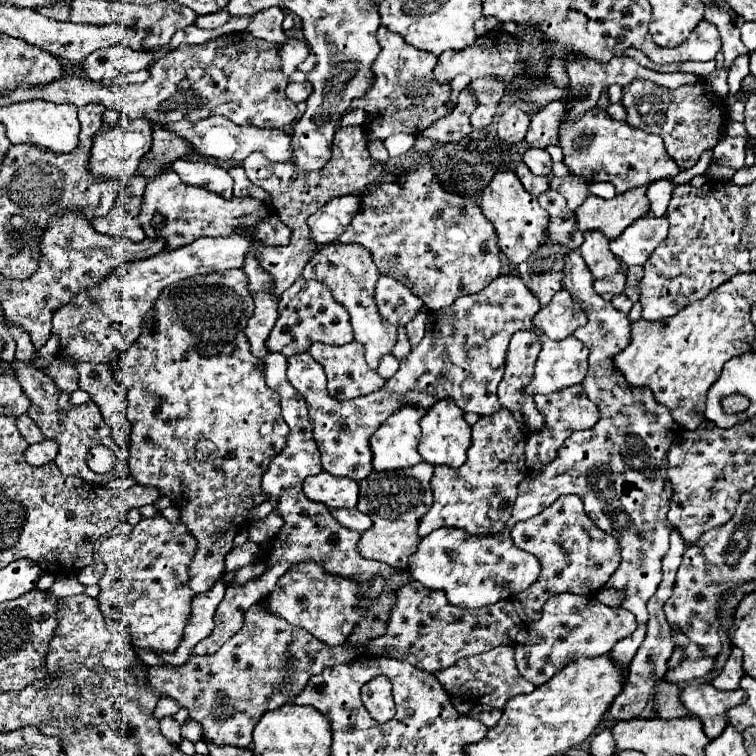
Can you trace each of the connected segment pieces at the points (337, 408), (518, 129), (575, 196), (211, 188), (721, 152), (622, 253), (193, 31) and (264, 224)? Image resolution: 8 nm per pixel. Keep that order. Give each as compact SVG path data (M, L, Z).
M498 276L482 292L462 296L448 310L432 312L430 336L424 336L424 340L408 354L408 360L400 364L400 370L386 382L386 386L346 402L328 396L324 370L312 356L308 356L308 352L288 358L288 380L308 404L314 440L322 454L322 468L332 476L344 476L356 482L364 480L372 472L370 436L402 406L430 408L436 400L450 398L464 412L474 412L478 416L498 412L500 402L496 388L504 376L508 342L516 330L536 330L532 318L538 308L538 298L520 278Z
M510 106L508 112L504 112L498 120L498 138L504 144L518 144L524 140L528 124L530 124L530 116L518 110L516 106Z
M566 174L562 178L552 178L550 188L560 192L568 200L570 210L580 208L580 204L588 198L588 184L584 180L580 180L578 176L572 176L572 174Z
M176 160L176 164L172 164L172 170L178 172L180 180L186 186L200 186L206 188L208 192L216 192L224 198L232 198L234 180L220 166L200 160Z
M723 137L712 150L710 162L739 170L744 166L747 141L746 137Z
M650 212L648 216L636 220L636 224L628 226L622 236L610 240L610 250L626 266L644 264L654 252L654 248L666 238L666 234L668 234L666 216L656 218Z
M188 26L188 28L180 30L180 32L172 38L170 50L174 50L174 48L180 46L180 44L192 44L192 46L204 44L204 42L208 42L208 40L212 40L212 38L214 38L214 30L200 30L198 26Z
M270 214L268 218L260 220L254 226L254 232L252 234L254 234L254 238L262 246L288 246L292 230L284 222L280 222L276 214Z

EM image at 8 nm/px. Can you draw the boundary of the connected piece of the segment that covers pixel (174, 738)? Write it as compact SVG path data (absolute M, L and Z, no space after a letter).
M166 716L164 720L160 720L160 730L164 732L166 740L172 742L172 746L180 746L180 742L182 742L180 726L178 726L178 722L174 722L172 716Z

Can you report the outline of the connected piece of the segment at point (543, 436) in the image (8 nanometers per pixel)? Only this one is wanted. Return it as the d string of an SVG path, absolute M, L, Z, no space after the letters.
M582 384L572 386L572 388L564 388L560 392L552 392L546 396L534 396L536 408L546 416L546 428L542 432L530 434L528 442L526 442L526 464L530 470L540 470L544 464L552 462L556 458L558 448L562 446L562 442L576 430L588 430L592 428L598 420L600 420L600 412L596 408L596 404L592 404L582 388Z

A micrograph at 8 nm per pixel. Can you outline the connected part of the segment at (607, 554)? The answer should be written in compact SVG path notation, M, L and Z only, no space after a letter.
M560 496L560 500L556 500L538 516L526 522L518 522L510 536L520 550L534 554L542 566L540 578L528 590L520 592L520 596L512 598L512 604L524 624L536 622L544 602L554 594L598 592L616 572L622 560L620 546L614 536L602 532L596 524L592 524L592 520L588 520L578 496Z

